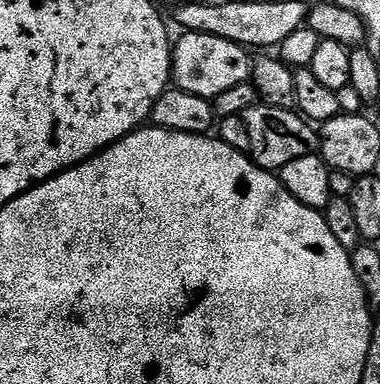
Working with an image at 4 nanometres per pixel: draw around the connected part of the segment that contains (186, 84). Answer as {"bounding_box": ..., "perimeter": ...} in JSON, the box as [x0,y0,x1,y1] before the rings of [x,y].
{"bounding_box":[172,31,254,99],"perimeter":[[[187,31],[179,35],[181,37],[175,38],[172,50],[172,81],[175,88],[190,91],[190,95],[214,99],[222,95],[222,91],[230,91],[230,87],[238,87],[238,83],[251,78],[254,57],[244,46],[230,39],[218,39],[218,35]]]}

